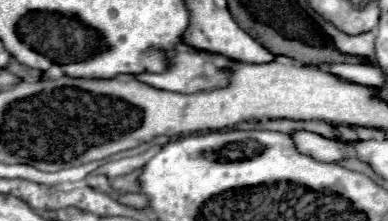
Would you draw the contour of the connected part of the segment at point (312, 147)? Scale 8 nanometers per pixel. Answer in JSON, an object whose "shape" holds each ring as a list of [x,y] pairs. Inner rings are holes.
{"shape":[[[294,132],[292,138],[294,138],[294,142],[302,154],[312,156],[318,162],[340,162],[346,158],[352,158],[350,154],[346,154],[346,150],[342,150],[340,142],[324,138],[320,134]]]}

